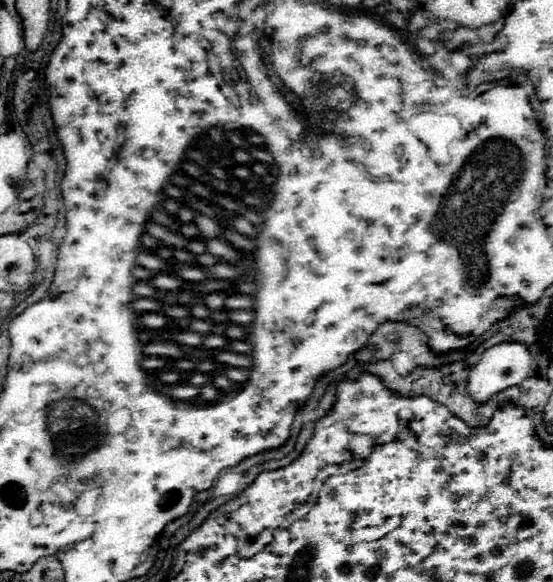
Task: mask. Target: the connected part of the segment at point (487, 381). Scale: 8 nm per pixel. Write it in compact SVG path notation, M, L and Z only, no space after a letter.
M500 342L488 348L470 370L468 394L476 402L488 402L494 394L520 384L532 366L532 356L524 344Z

